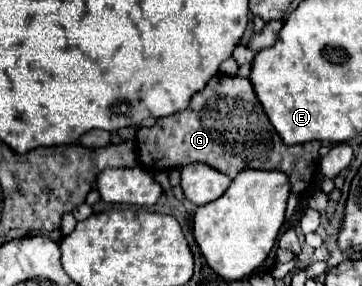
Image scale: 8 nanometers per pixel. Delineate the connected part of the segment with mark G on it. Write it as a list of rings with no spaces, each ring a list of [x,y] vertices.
[[[216,74],[202,94],[190,100],[190,106],[170,118],[160,118],[154,126],[138,128],[138,166],[156,174],[174,168],[182,168],[190,162],[202,162],[210,168],[236,178],[244,168],[284,170],[294,184],[294,192],[302,192],[312,178],[316,164],[320,162],[320,144],[286,146],[278,132],[270,124],[262,104],[256,98],[252,82],[240,76]]]

